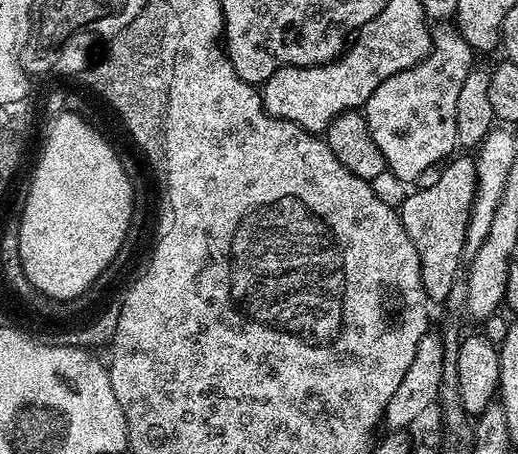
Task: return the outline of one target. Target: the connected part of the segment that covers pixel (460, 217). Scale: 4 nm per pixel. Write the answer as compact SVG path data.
M456 156L445 165L436 185L413 189L413 194L404 203L399 203L398 213L402 228L406 228L406 236L410 236L420 257L422 288L429 303L444 304L456 274L461 273L462 263L465 261L463 245L466 244L466 230L470 224L475 188L475 161L471 157L468 159Z

